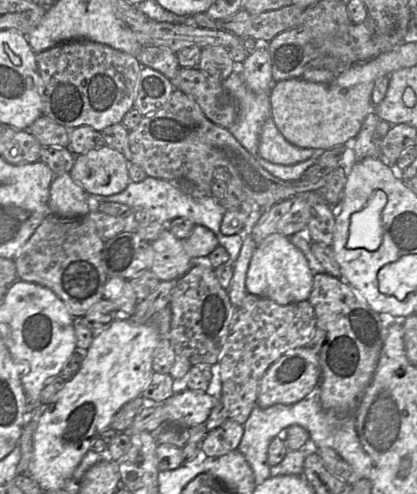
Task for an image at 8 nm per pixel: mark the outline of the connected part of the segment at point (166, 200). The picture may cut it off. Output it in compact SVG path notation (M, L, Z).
M147 176L139 183L130 182L120 193L111 196L90 196L93 197L93 203L121 203L130 208L143 208L146 210L152 220L162 224L167 224L175 218L185 218L192 221L195 225L202 225L211 230L218 239L219 245L226 249L229 254L229 263L232 265L237 260L243 239L239 234L223 235L220 231L222 219L227 208L223 201L215 199L211 194L201 197L192 197L176 181L168 181Z

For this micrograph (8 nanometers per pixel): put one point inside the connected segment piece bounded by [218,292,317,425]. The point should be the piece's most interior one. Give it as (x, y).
(264, 331)

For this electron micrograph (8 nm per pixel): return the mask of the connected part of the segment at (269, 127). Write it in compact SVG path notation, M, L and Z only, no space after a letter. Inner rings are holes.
M272 117L263 125L258 155L280 165L294 165L314 157L315 149L300 148L289 143L277 129Z

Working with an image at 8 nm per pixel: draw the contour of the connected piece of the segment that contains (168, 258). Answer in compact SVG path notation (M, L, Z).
M168 229L151 242L150 267L160 281L178 279L193 265L194 261L186 253L183 243Z

